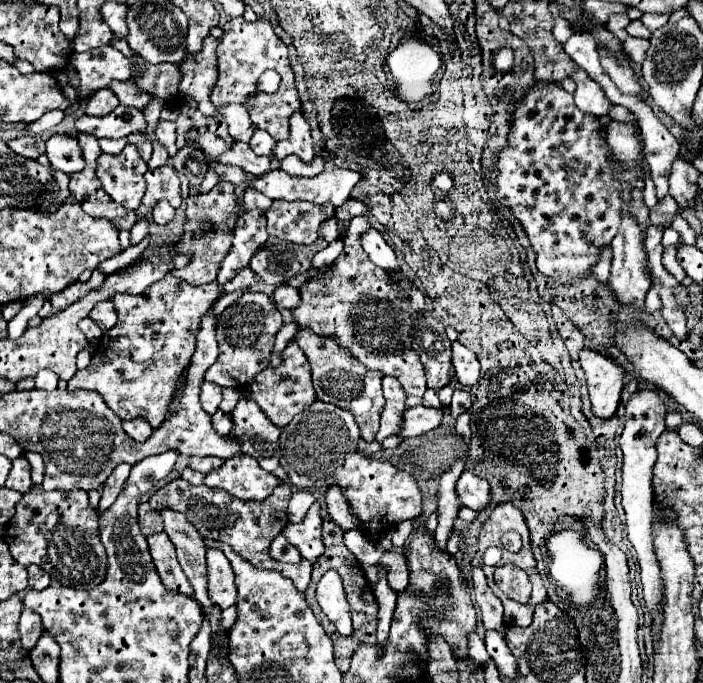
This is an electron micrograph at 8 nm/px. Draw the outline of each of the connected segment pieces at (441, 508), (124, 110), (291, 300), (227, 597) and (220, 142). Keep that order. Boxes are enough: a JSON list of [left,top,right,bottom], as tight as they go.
[[436,457,476,552],[76,105,146,139],[272,285,300,309],[206,549,236,609],[187,129,230,159]]

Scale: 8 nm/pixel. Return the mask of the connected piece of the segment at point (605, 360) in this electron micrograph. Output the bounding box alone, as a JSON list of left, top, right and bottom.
[580,351,624,419]

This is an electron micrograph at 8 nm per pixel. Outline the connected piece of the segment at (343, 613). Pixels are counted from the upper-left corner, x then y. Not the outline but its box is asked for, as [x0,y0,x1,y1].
[316,571,352,635]

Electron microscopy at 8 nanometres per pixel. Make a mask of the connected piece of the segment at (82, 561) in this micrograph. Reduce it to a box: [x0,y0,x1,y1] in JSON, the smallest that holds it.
[2,485,106,589]

